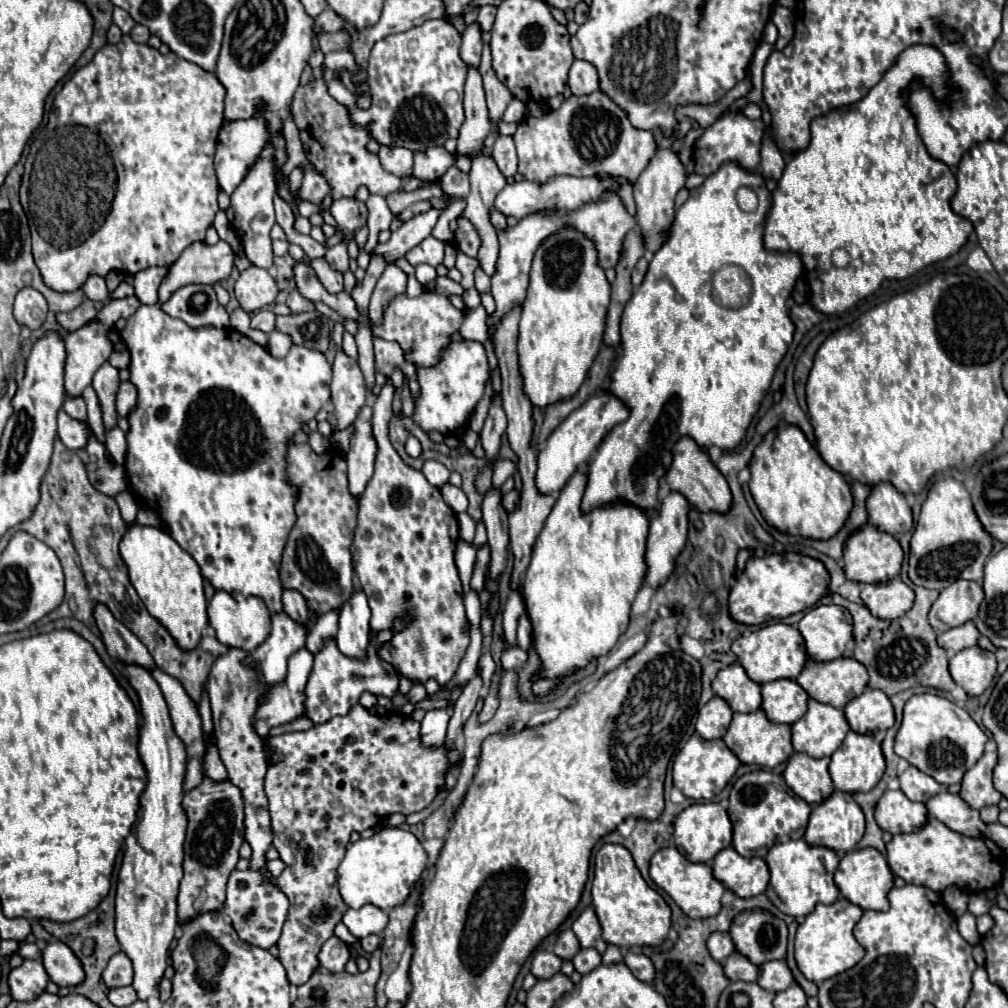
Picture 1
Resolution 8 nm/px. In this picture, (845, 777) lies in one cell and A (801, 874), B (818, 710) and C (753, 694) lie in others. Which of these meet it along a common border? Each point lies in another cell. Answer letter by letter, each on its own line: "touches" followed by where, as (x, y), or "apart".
A: apart
B: touches (841, 743)
C: apart

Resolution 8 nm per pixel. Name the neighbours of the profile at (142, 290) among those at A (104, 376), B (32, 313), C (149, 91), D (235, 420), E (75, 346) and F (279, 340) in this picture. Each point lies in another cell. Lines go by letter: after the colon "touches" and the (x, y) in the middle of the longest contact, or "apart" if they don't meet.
A: apart
B: apart
C: touches (151, 266)
D: touches (150, 304)
E: touches (138, 298)
F: apart

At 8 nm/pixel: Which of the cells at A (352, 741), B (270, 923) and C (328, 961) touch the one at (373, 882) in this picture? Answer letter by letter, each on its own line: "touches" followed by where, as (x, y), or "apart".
A: touches (337, 878)
B: apart
C: apart

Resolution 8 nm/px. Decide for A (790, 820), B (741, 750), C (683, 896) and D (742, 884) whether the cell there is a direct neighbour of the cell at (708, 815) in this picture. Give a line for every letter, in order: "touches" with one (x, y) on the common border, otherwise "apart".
A: touches (731, 824)
B: apart
C: touches (687, 858)
D: touches (719, 851)

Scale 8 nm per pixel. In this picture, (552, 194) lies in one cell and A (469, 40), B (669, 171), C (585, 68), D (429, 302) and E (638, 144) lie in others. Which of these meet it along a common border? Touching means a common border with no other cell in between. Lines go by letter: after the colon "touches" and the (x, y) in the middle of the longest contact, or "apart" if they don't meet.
A: apart
B: touches (633, 200)
C: apart
D: apart
E: touches (556, 176)

